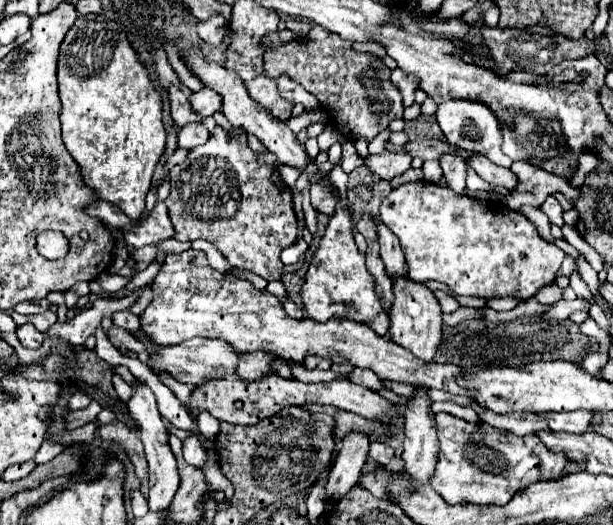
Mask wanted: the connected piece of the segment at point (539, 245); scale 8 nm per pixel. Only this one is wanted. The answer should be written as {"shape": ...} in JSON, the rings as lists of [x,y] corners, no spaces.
{"shape":[[[415,181],[395,187],[381,203],[379,211],[381,221],[399,237],[405,261],[407,275],[413,281],[441,281],[449,285],[457,295],[475,295],[475,297],[517,297],[529,299],[541,287],[553,285],[557,271],[565,259],[565,253],[543,239],[535,225],[521,213],[511,211],[499,201],[483,201],[473,197],[461,197],[447,187],[439,187],[427,181]]]}

